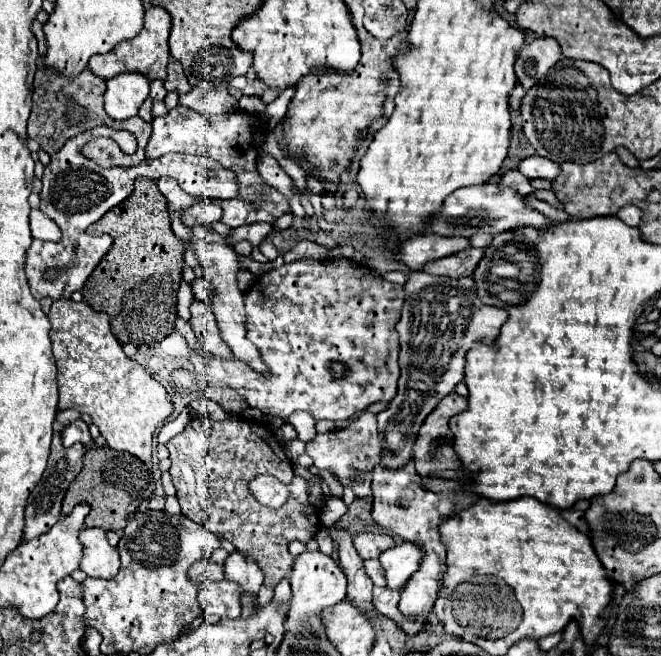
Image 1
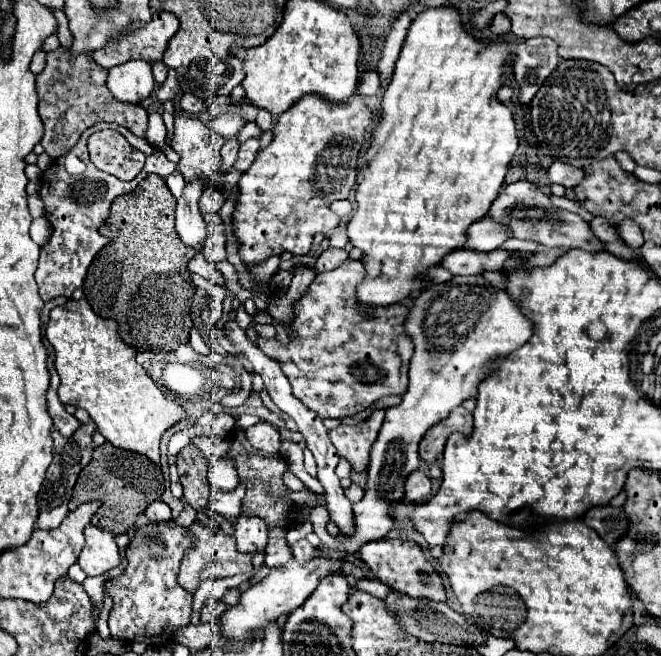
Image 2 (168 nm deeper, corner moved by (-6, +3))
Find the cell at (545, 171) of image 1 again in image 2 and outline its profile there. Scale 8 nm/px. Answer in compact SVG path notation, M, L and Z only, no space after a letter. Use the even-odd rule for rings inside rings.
M555 160L549 168L547 168L547 180L549 182L555 182L555 184L561 184L565 188L573 188L581 182L581 176L583 176L583 170L571 166L571 164L565 164L565 162L559 162Z

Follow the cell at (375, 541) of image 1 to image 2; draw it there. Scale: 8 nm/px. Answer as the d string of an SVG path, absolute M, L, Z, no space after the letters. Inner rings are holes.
M383 538L373 540L361 546L359 558L379 576L381 582L391 586L397 592L405 592L413 598L429 598L437 602L445 602L445 588L439 578L439 572L435 570L433 562L427 560L427 556L421 552L417 542L399 540L399 538Z

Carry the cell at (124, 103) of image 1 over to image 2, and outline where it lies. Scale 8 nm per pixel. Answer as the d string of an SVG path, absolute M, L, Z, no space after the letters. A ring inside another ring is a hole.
M129 60L109 70L107 88L113 98L127 104L139 104L151 96L155 86L151 64L145 60Z

